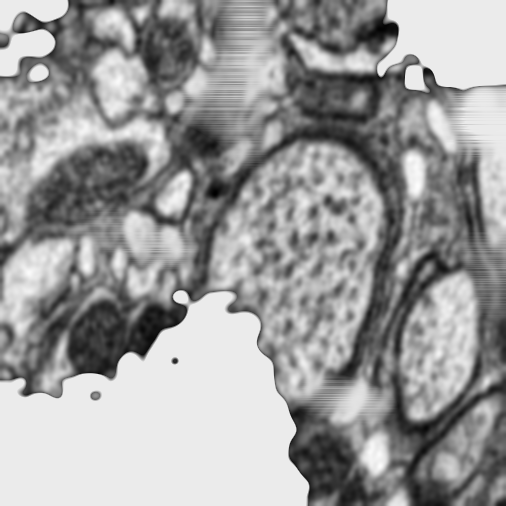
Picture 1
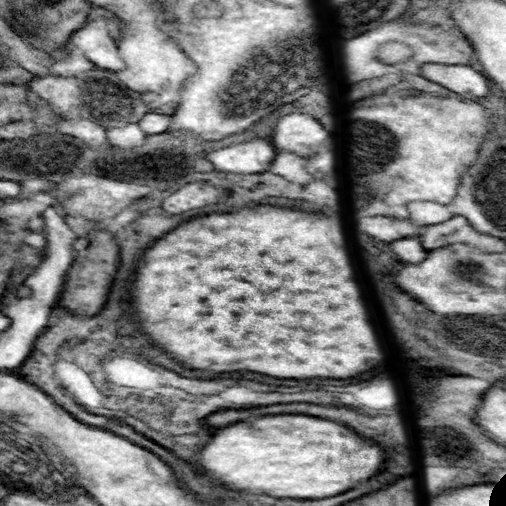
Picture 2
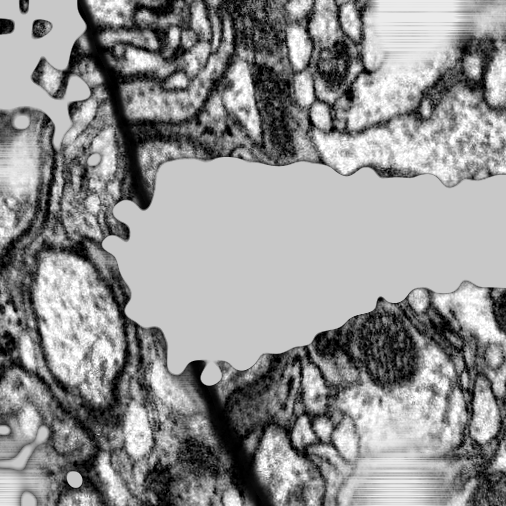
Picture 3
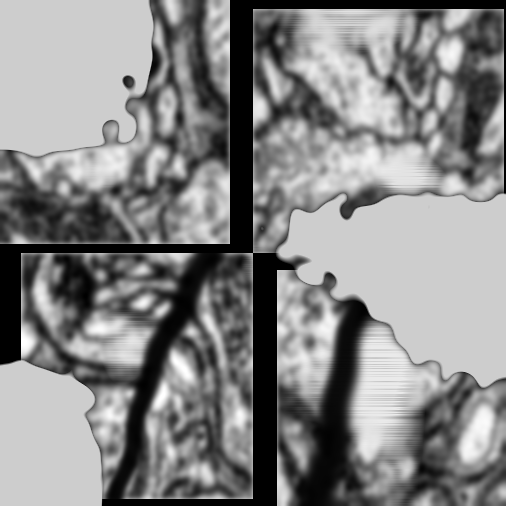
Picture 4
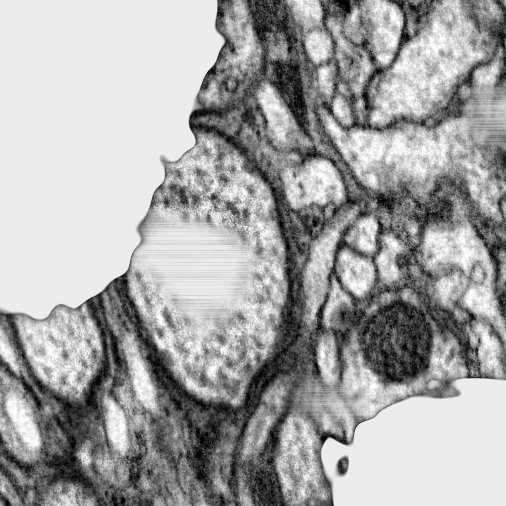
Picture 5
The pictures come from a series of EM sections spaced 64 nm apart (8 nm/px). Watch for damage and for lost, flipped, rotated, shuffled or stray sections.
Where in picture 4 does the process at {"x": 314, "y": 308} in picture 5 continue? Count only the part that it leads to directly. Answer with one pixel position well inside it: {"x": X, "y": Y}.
{"x": 171, "y": 5}

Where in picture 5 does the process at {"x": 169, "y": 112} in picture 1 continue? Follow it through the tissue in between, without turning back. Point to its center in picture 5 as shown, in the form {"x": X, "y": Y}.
{"x": 341, "y": 110}

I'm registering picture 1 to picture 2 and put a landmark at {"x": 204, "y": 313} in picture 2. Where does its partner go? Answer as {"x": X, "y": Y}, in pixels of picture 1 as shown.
{"x": 340, "y": 206}

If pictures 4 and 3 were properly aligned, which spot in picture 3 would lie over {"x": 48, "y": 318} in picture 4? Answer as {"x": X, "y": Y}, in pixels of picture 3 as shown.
{"x": 221, "y": 75}

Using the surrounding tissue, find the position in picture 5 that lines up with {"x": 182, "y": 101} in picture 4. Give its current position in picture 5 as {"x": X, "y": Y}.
{"x": 312, "y": 360}

